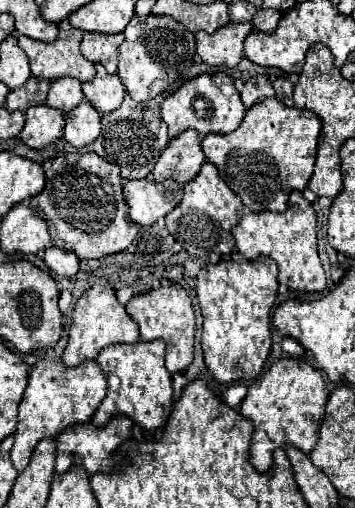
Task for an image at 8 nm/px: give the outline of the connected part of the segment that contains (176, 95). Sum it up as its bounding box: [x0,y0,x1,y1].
[161,72,245,138]

